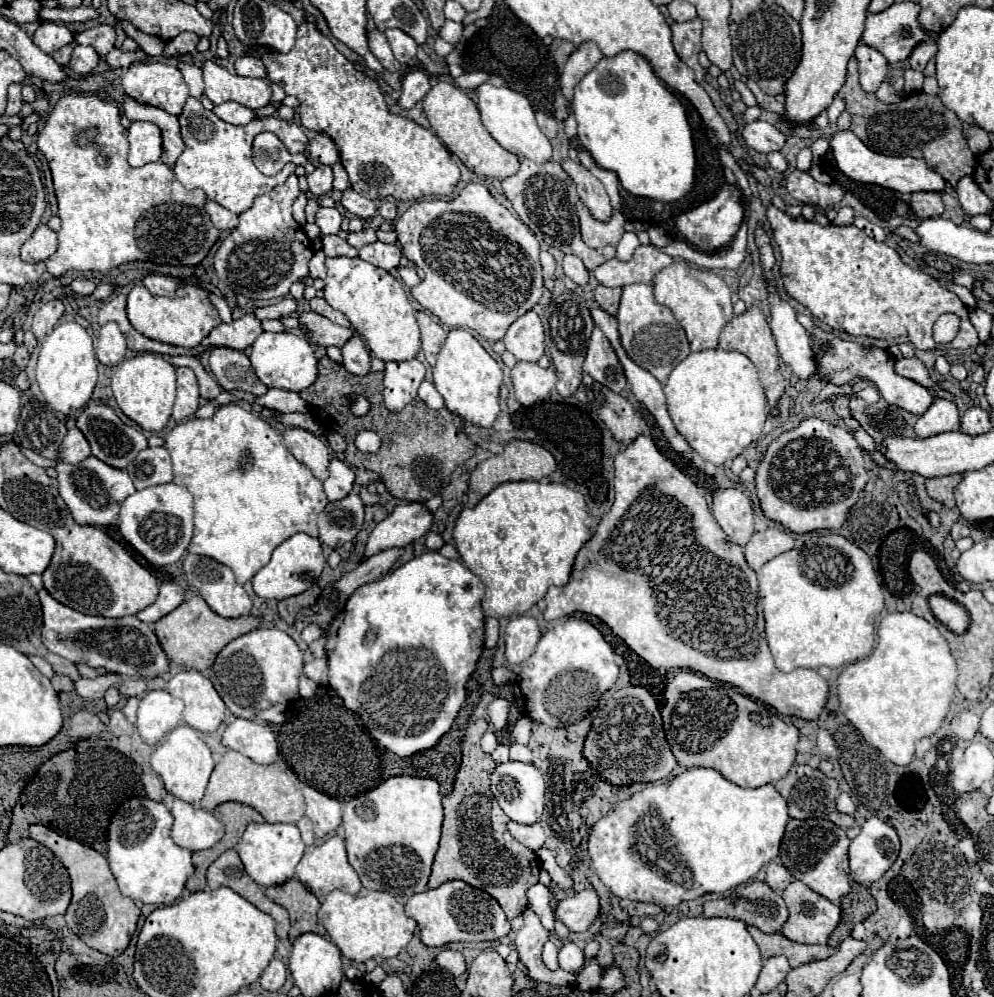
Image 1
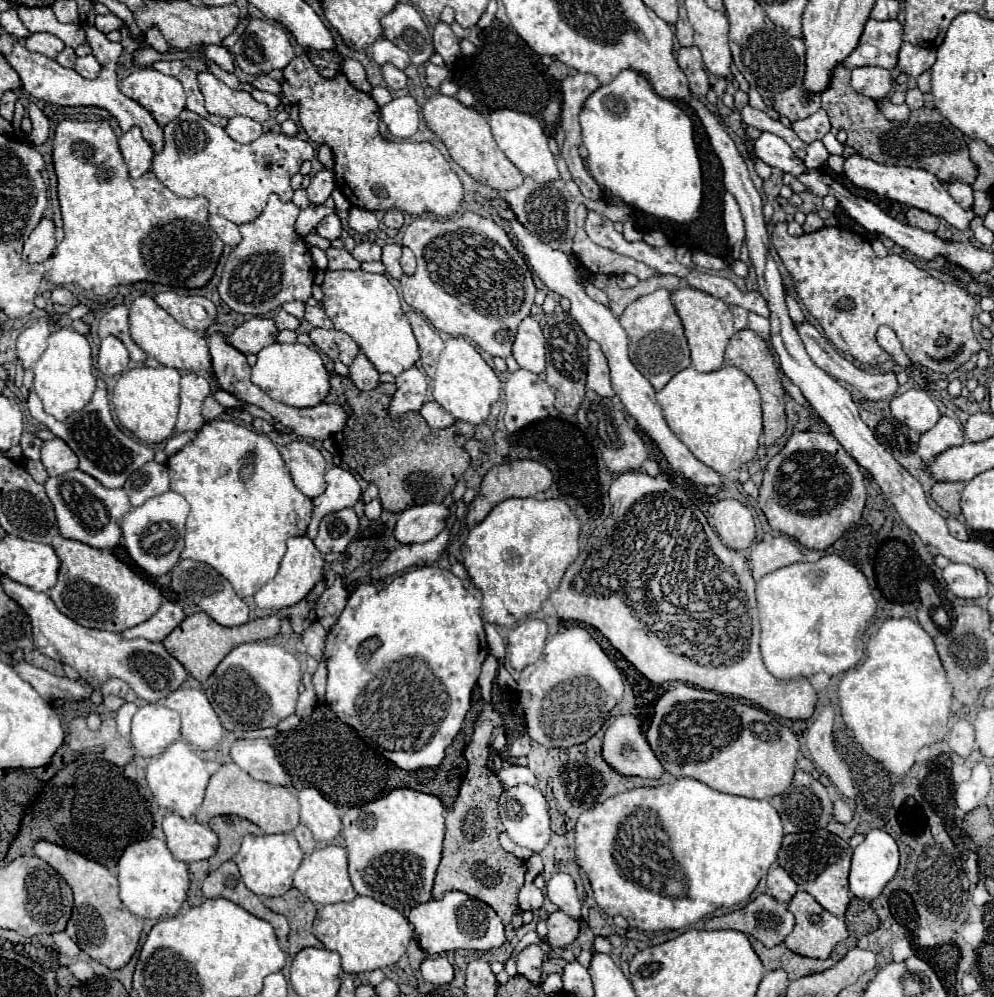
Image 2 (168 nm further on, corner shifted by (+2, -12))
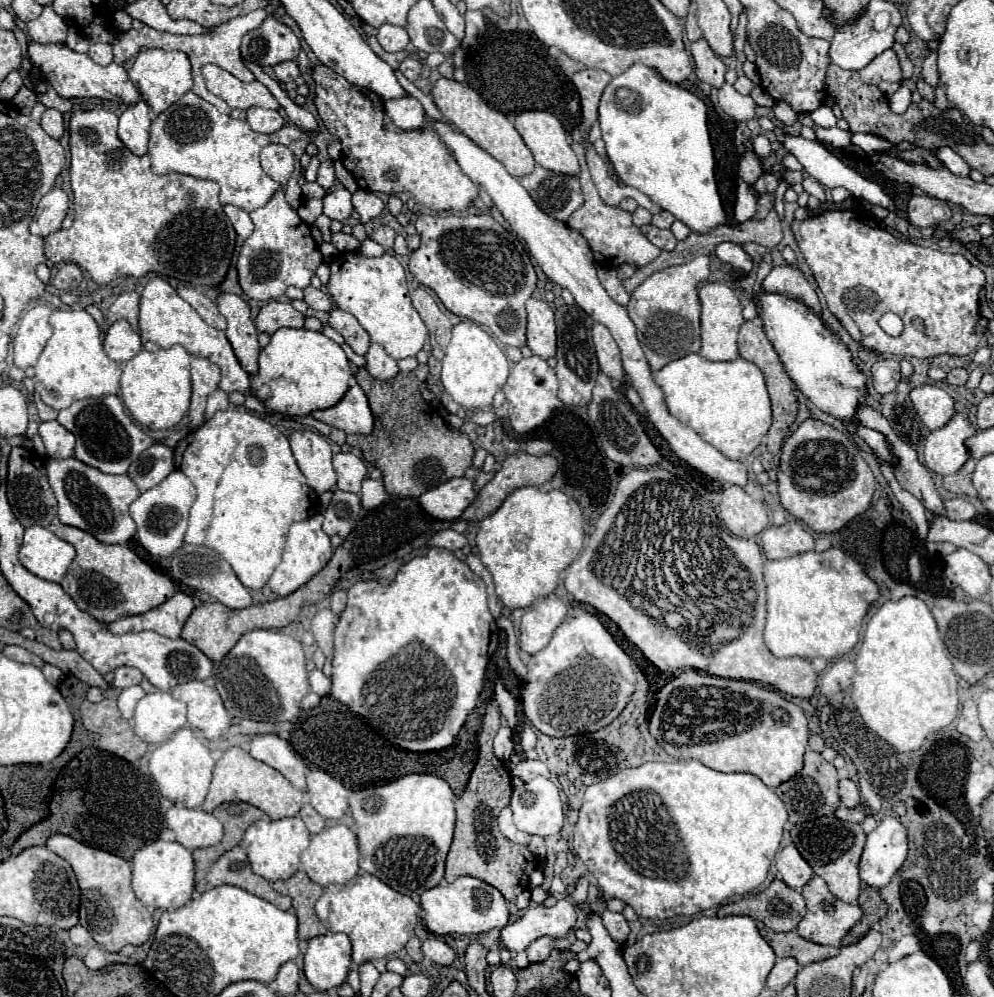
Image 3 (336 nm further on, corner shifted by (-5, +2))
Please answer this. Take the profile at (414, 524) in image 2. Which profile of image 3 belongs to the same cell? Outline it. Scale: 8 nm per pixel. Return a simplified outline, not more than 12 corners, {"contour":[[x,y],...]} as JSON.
{"contour":[[451,478],[425,492],[427,514],[457,520],[475,500],[473,478]]}

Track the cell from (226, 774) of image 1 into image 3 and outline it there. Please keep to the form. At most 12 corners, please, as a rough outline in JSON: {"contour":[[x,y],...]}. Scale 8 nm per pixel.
{"contour":[[249,752],[215,764],[201,808],[247,802],[271,820],[297,816],[305,794]]}

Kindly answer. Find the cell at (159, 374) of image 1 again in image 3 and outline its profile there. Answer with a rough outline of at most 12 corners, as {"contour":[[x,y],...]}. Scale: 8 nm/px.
{"contour":[[139,352],[121,398],[145,428],[169,430],[191,398],[191,356]]}

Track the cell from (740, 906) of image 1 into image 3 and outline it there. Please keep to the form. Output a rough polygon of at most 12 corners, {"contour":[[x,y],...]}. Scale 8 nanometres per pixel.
{"contour":[[769,888],[725,904],[719,916],[749,914],[773,932],[795,930],[805,916],[799,890]]}

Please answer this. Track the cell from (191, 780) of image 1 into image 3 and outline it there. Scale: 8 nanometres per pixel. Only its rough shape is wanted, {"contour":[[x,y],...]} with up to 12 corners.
{"contour":[[191,728],[149,756],[159,807],[199,808],[215,760]]}

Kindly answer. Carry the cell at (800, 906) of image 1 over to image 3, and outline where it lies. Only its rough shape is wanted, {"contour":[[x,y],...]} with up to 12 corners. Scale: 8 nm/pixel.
{"contour":[[813,876],[801,890],[807,914],[797,932],[841,946],[863,916]]}

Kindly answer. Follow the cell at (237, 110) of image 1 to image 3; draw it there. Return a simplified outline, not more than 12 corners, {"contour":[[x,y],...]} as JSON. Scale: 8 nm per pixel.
{"contour":[[249,108],[255,132],[273,134],[285,124],[277,110]]}

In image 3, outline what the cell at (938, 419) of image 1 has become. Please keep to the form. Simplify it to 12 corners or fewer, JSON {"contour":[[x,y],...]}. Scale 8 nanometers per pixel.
{"contour":[[957,412],[929,434],[927,468],[957,474],[969,460],[965,440],[977,430]]}

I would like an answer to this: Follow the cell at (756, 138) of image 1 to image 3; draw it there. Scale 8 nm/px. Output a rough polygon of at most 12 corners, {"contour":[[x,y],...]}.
{"contour":[[789,136],[779,142],[827,188],[893,210],[879,184],[843,164],[817,140]]}

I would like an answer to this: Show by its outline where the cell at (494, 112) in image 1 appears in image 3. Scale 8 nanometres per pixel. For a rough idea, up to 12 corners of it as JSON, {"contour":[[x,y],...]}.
{"contour":[[543,110],[513,124],[539,166],[579,176],[567,132]]}

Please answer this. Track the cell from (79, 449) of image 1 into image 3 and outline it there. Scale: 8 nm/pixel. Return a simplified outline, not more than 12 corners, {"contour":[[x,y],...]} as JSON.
{"contour":[[57,420],[41,422],[49,458],[73,454],[75,438]]}

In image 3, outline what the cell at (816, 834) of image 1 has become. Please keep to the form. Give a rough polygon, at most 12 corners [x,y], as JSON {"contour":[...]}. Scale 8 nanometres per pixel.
{"contour":[[835,816],[791,828],[831,894],[855,904],[865,832]]}

